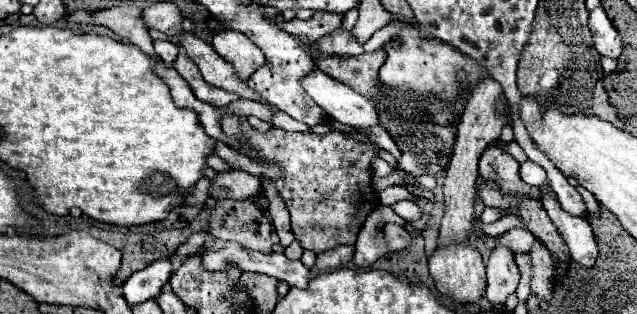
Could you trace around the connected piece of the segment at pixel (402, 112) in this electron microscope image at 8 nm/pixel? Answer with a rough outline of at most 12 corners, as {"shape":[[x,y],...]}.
{"shape":[[402,28],[382,48],[380,126],[400,168],[448,168],[456,124],[424,98],[458,100],[490,74],[458,48]]}

